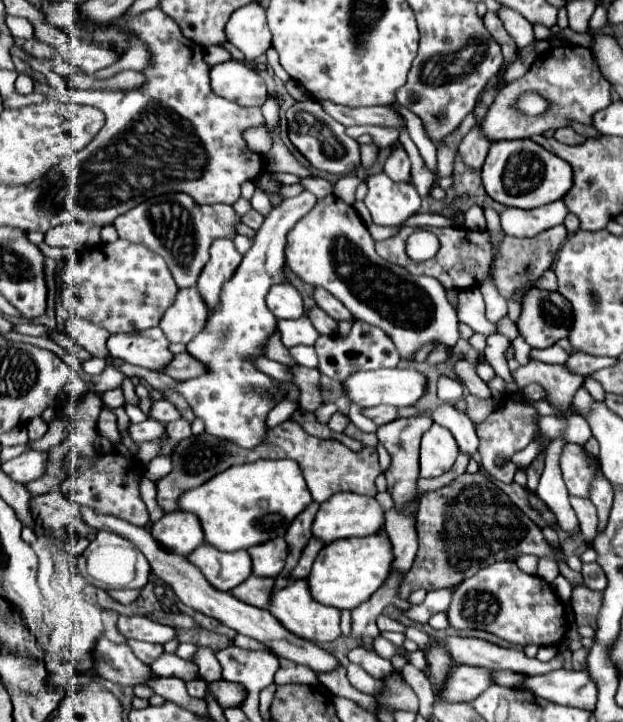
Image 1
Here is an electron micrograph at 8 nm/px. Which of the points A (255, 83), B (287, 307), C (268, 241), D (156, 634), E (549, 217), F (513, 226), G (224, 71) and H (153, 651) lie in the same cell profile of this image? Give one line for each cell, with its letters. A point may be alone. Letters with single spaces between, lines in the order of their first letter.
A G
B
C
D
E F
H

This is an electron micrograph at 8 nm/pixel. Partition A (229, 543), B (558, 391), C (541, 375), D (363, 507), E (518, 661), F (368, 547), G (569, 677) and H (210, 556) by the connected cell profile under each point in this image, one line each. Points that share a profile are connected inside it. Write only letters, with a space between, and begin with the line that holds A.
A
B C
D
E
F
G
H

